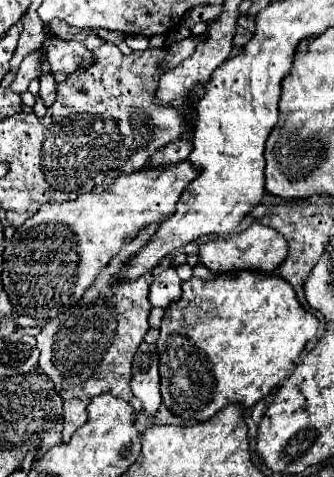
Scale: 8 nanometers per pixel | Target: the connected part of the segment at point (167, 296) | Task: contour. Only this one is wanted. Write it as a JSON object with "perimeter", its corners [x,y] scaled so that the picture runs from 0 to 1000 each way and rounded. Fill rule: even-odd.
{"perimeter":[[[500,562],[494,570],[482,570],[464,591],[452,595],[452,612],[446,612],[446,629],[458,642],[482,642],[500,646],[518,633],[536,633],[548,608],[542,608],[542,583],[530,579],[524,562]]]}

